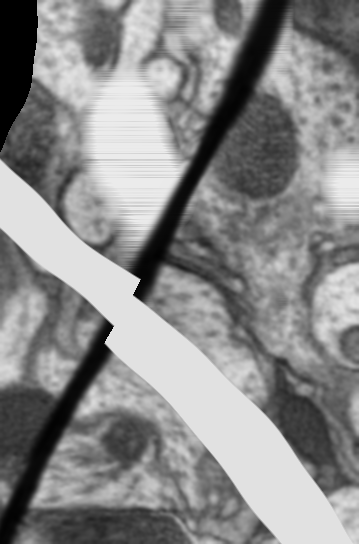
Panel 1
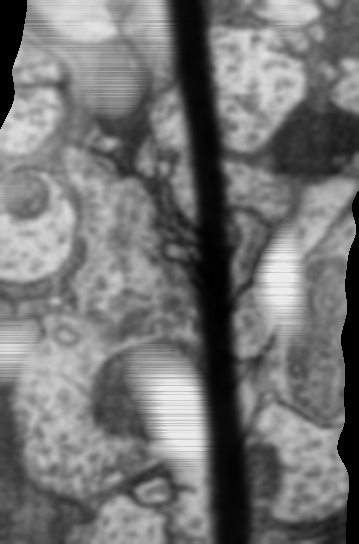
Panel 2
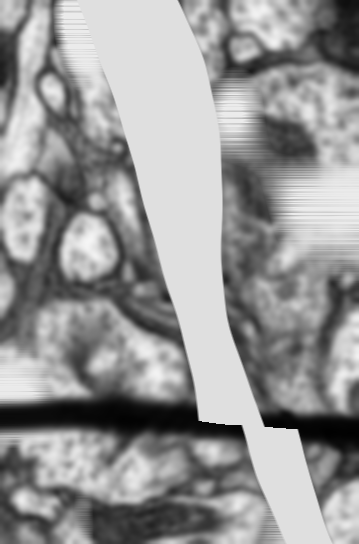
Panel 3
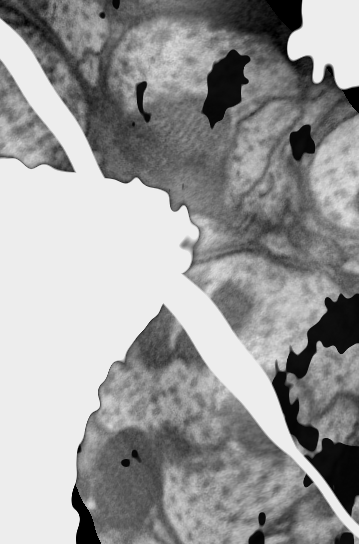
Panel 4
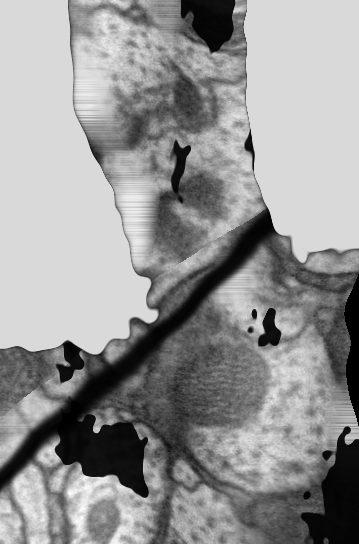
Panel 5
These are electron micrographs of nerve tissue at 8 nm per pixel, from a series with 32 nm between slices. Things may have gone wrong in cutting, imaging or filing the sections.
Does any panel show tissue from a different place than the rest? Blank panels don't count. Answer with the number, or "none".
none

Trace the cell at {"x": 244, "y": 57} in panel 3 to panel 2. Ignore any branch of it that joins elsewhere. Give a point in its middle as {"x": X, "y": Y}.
{"x": 154, "y": 491}

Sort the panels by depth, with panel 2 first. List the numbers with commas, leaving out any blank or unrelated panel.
2, 1, 3, 5, 4

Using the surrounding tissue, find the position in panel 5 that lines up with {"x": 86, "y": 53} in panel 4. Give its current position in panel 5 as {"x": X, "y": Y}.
{"x": 189, "y": 487}

